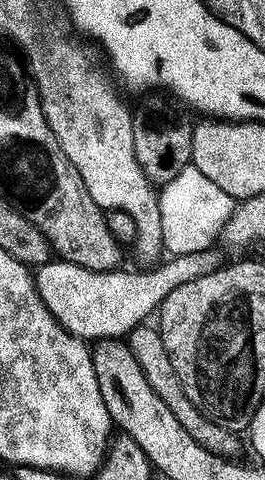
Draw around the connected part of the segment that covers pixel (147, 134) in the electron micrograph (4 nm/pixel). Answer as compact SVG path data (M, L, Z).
M151 93L140 99L143 100L140 101L139 107L137 103L131 116L133 147L145 177L149 177L149 181L154 183L156 188L162 189L191 162L193 115L180 100L163 93Z

